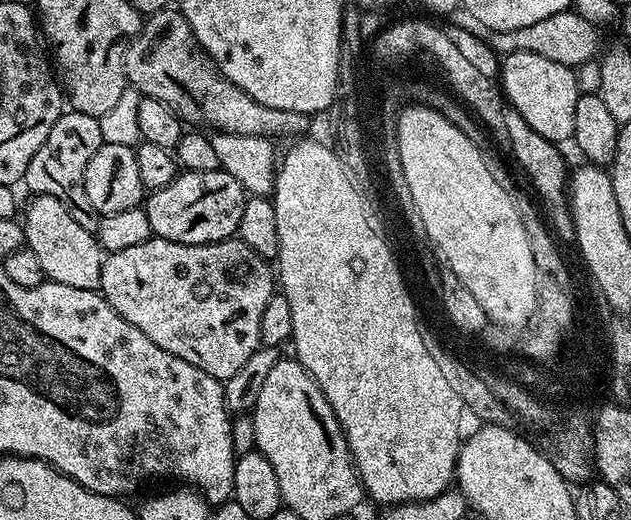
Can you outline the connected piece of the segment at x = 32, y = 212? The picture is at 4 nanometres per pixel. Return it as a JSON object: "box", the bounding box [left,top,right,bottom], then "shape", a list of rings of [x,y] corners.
{"box":[26,193,104,290],"shape":[[[39,193],[29,198],[30,206],[26,209],[26,245],[40,259],[40,267],[44,267],[47,278],[56,283],[64,283],[77,289],[97,290],[102,284],[102,263],[104,250],[98,243],[95,234],[84,231],[72,215],[68,215],[68,207],[47,193]]]}

